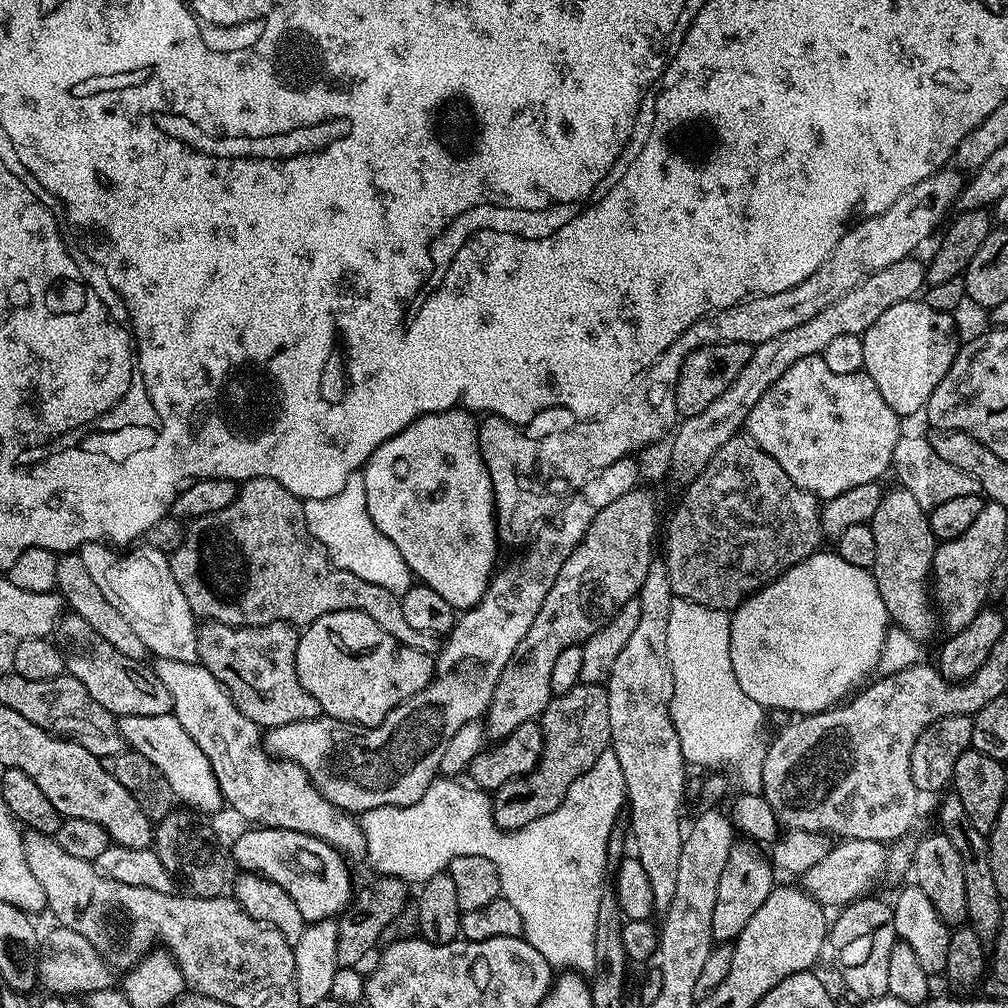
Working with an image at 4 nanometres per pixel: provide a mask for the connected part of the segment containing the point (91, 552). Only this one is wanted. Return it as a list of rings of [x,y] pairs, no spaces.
[[[93,542],[80,545],[78,555],[82,558],[82,562],[86,562],[86,570],[90,570],[90,578],[94,578],[98,590],[102,590],[106,598],[110,598],[110,602],[118,606],[118,610],[122,610],[130,632],[133,632],[150,651],[157,652],[155,655],[160,658],[197,663],[200,651],[198,617],[192,611],[190,602],[186,602],[186,594],[182,594],[182,586],[178,586],[174,578],[171,559],[167,555],[163,556],[156,548],[135,548],[128,550],[133,552],[126,553],[123,560],[116,553],[119,551],[115,547],[104,542]]]

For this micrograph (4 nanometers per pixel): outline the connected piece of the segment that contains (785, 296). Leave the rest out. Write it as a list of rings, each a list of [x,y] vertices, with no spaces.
[[[956,170],[948,171],[935,172],[930,178],[918,182],[913,188],[902,193],[894,202],[894,206],[890,206],[882,214],[866,216],[863,220],[853,223],[848,233],[838,242],[838,246],[832,249],[830,258],[826,258],[826,262],[822,262],[822,266],[818,266],[818,270],[814,270],[814,274],[810,274],[806,282],[778,294],[753,296],[751,300],[745,300],[733,308],[721,308],[711,319],[705,318],[697,324],[692,324],[668,347],[667,353],[660,357],[657,382],[664,384],[668,376],[675,377],[689,352],[704,348],[713,342],[746,342],[755,346],[776,340],[782,334],[810,322],[819,312],[838,302],[838,298],[842,298],[852,288],[857,288],[872,273],[885,268],[897,254],[915,253],[912,251],[936,227],[941,227],[940,219],[949,215],[948,207],[957,203],[962,191],[961,173]]]

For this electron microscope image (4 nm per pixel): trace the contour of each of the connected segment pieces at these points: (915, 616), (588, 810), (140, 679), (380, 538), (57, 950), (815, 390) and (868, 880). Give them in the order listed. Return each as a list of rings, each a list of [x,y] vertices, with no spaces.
[[[899,486],[885,491],[878,510],[874,510],[870,525],[874,534],[875,553],[871,574],[876,580],[878,594],[886,602],[889,617],[914,639],[927,642],[938,628],[938,612],[930,595],[932,559],[938,539],[931,532],[929,513],[910,494]]]
[[[609,750],[601,754],[598,762],[594,762],[594,766],[590,766],[590,770],[586,770],[586,774],[582,774],[582,778],[578,778],[568,787],[563,802],[558,806],[558,810],[554,810],[542,818],[532,820],[529,824],[515,829],[517,834],[520,835],[520,870],[506,870],[506,876],[500,876],[500,891],[503,899],[508,900],[510,906],[514,906],[514,910],[518,910],[518,914],[522,914],[522,926],[524,927],[522,935],[524,939],[530,942],[530,946],[534,946],[534,950],[538,950],[538,954],[542,954],[542,958],[546,958],[546,962],[552,965],[553,969],[575,970],[581,974],[589,974],[593,969],[593,965],[596,965],[596,959],[593,959],[595,927],[597,925],[599,898],[606,889],[604,871],[607,870],[608,864],[610,868],[608,843],[614,839],[615,832],[612,831],[616,828],[616,819],[619,818],[620,811],[622,813],[625,811],[627,794],[621,763],[618,762],[614,752]]]
[[[68,614],[60,621],[59,636],[58,644],[64,653],[67,671],[74,678],[78,678],[78,682],[82,682],[82,686],[86,686],[86,690],[94,700],[102,706],[106,706],[106,710],[110,710],[113,716],[117,718],[125,716],[166,716],[172,712],[170,690],[166,690],[164,683],[156,677],[155,671],[151,667],[143,668],[138,661],[131,660],[124,652],[119,652],[104,637],[107,635],[101,629],[90,626],[90,622],[86,622],[81,616]]]
[[[363,471],[351,472],[338,494],[305,500],[304,513],[310,534],[327,550],[336,567],[358,574],[358,578],[374,582],[374,586],[382,586],[382,590],[390,590],[390,594],[395,596],[404,596],[406,590],[412,588],[414,577],[406,558],[398,554],[398,546],[394,546],[394,542],[390,542],[390,538],[386,538],[370,518]]]
[[[56,926],[56,929],[47,934],[42,950],[39,949],[36,965],[41,987],[44,986],[52,991],[49,993],[64,998],[75,997],[77,995],[75,992],[84,992],[83,994],[101,992],[113,987],[118,980],[113,965],[104,959],[103,954],[89,940],[63,926]]]
[[[823,355],[807,356],[762,398],[753,408],[749,408],[746,413],[746,432],[759,448],[766,450],[786,470],[786,474],[802,490],[812,493],[821,501],[834,498],[838,494],[846,494],[846,490],[854,490],[854,486],[863,484],[875,484],[881,478],[879,476],[889,475],[894,458],[894,446],[898,446],[902,435],[901,417],[897,416],[890,406],[886,406],[886,398],[878,394],[878,386],[874,386],[874,378],[870,378],[867,372],[861,370],[850,374],[836,374],[827,366]]]
[[[841,839],[833,843],[822,862],[817,862],[804,872],[804,891],[828,910],[839,910],[853,900],[867,897],[871,893],[868,891],[888,872],[888,852],[884,848],[887,847],[878,840]]]

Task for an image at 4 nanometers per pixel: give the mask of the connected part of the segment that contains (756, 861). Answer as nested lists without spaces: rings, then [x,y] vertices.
[[[733,843],[728,850],[726,870],[722,870],[722,878],[718,878],[718,898],[714,898],[712,907],[712,931],[711,939],[716,942],[732,942],[737,936],[746,930],[746,922],[754,918],[758,906],[766,902],[768,895],[772,893],[774,881],[772,872],[774,868],[767,859],[764,860],[751,848],[753,845]]]

